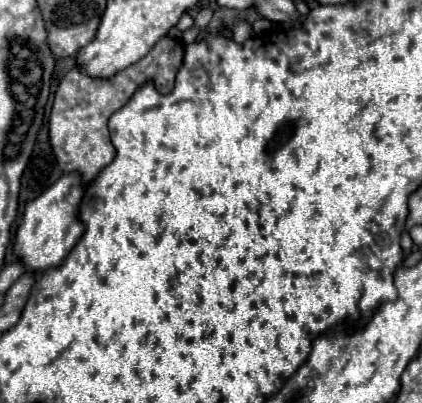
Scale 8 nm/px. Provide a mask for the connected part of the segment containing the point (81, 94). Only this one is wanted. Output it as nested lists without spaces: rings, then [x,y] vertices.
[[[165,36],[149,50],[147,56],[143,56],[139,62],[131,64],[129,68],[121,70],[109,80],[85,76],[77,68],[69,70],[67,76],[57,86],[53,110],[49,116],[49,142],[57,158],[57,166],[65,174],[77,172],[83,184],[89,184],[115,158],[115,148],[111,144],[107,130],[109,116],[117,112],[121,106],[125,106],[127,100],[133,96],[133,92],[147,80],[153,80],[159,92],[169,92],[173,88],[175,72],[181,66],[181,62],[183,62],[183,44],[179,40]]]

